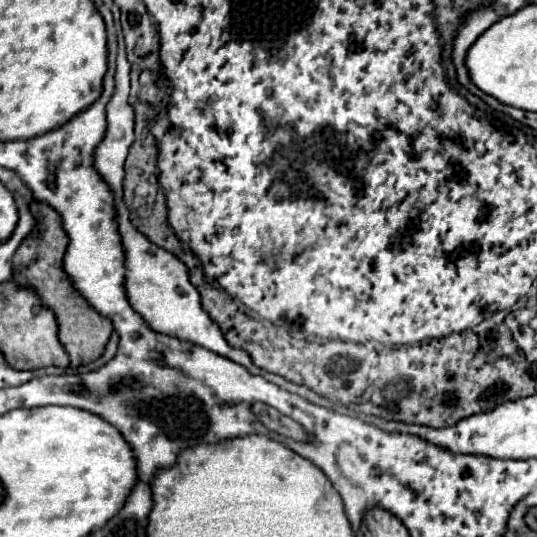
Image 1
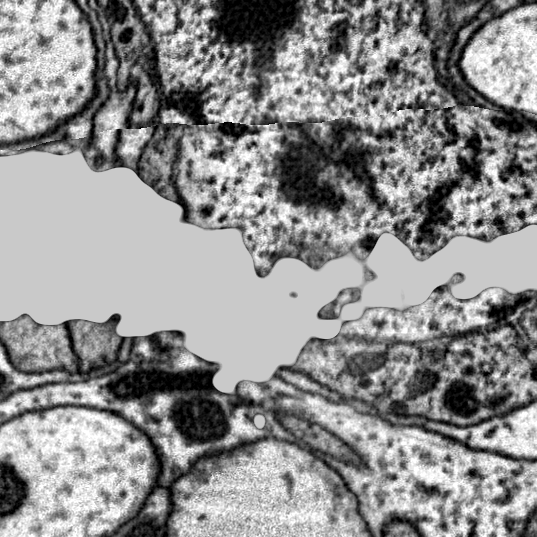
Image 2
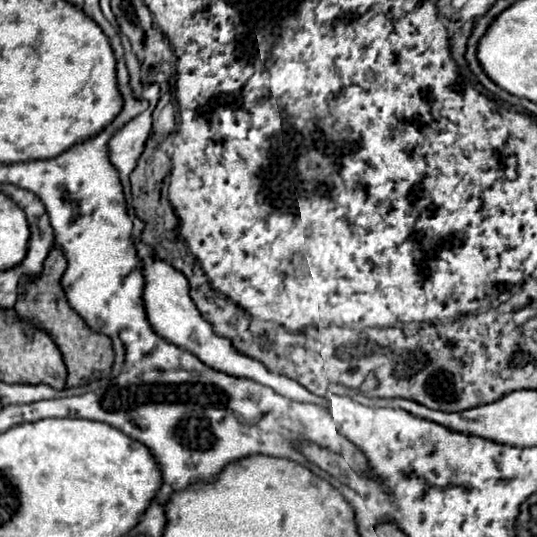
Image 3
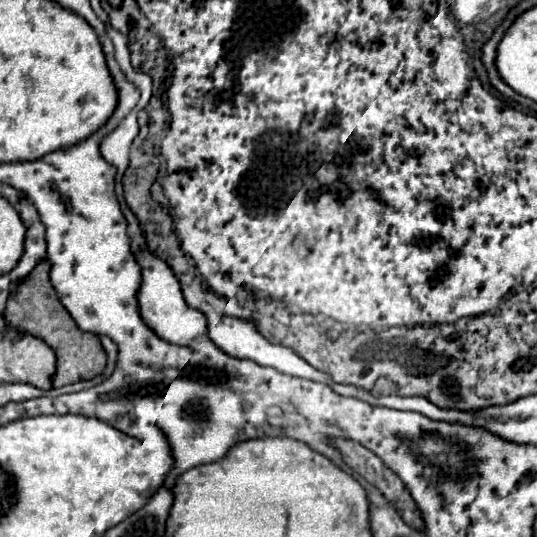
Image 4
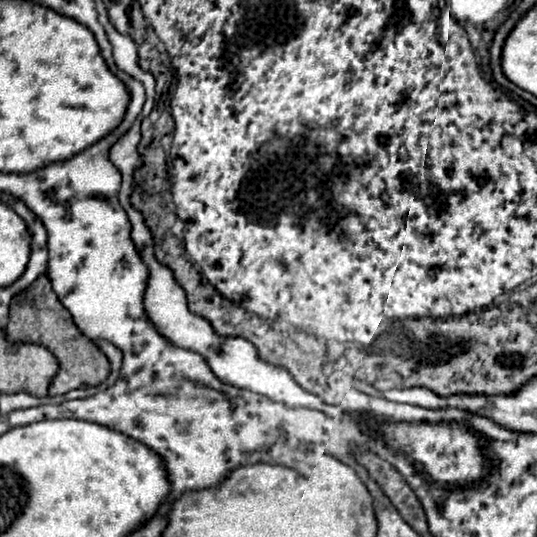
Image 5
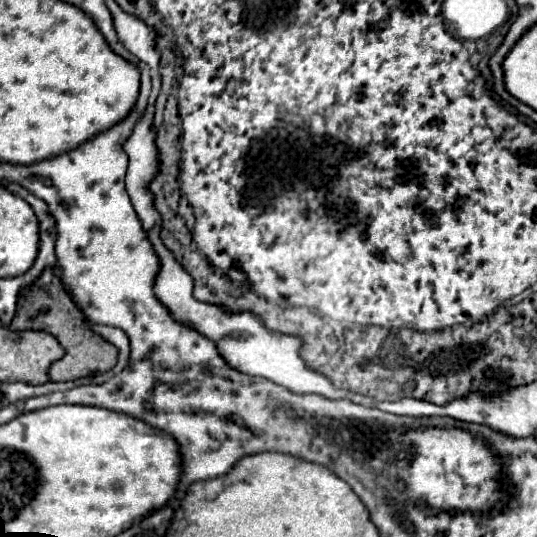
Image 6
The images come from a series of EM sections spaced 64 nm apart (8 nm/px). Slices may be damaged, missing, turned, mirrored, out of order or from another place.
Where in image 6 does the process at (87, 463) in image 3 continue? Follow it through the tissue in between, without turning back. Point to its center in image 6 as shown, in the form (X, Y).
(50, 486)

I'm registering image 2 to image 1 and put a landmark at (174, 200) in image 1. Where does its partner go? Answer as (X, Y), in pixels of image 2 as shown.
(187, 200)

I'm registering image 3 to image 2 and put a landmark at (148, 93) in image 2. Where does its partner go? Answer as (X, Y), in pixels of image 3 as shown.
(165, 105)

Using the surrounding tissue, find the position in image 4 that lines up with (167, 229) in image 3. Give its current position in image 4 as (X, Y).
(157, 226)

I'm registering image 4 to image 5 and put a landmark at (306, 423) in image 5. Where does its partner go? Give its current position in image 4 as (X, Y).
(317, 399)

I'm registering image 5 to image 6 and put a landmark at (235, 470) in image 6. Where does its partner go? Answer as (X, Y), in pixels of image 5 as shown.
(230, 485)

